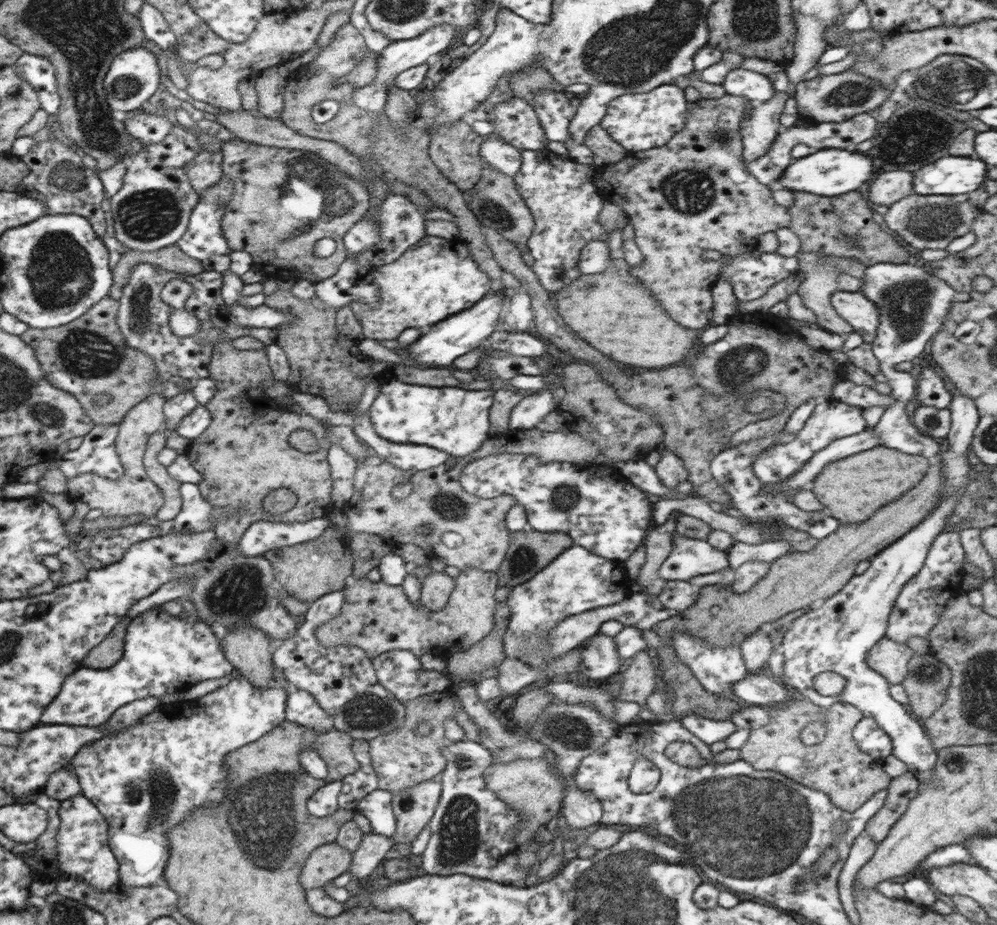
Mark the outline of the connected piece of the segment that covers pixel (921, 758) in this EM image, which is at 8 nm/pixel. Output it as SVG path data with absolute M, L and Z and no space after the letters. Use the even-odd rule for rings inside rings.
M954 390L949 411L950 432L944 438L941 452L944 484L940 488L940 504L916 528L871 558L869 568L863 574L854 574L837 595L803 611L784 634L780 647L780 653L785 657L784 674L780 680L794 694L808 699L819 708L830 708L834 703L848 703L858 708L858 712L873 719L886 732L892 742L891 754L906 763L919 783L928 783L932 779L938 751L908 707L890 695L890 683L869 668L867 657L874 644L885 637L890 614L902 588L918 574L932 541L942 532L947 519L951 519L956 503L965 494L960 492L963 483L974 476L974 467L968 464L968 446L979 423L977 402L969 394L967 396L967 392L962 394ZM822 672L838 672L844 676L846 686L838 696L822 696L814 690L812 680Z

